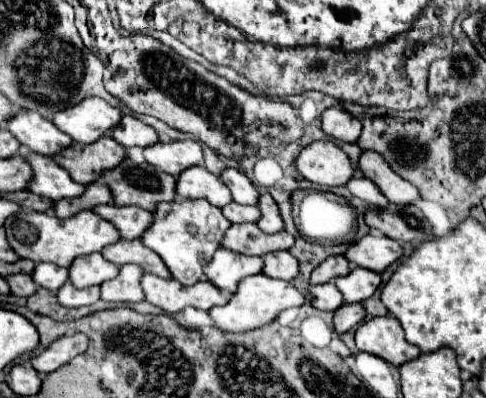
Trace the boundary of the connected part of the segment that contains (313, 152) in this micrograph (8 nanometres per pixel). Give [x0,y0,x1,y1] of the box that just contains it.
[296,141,352,185]

